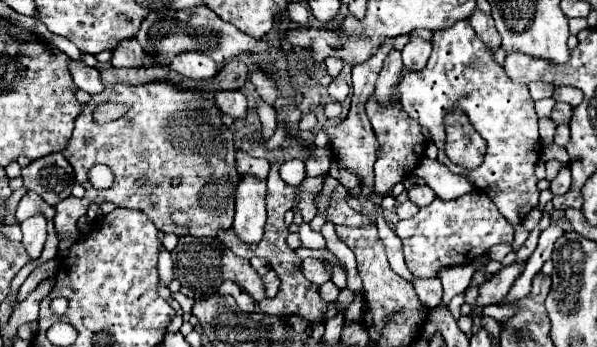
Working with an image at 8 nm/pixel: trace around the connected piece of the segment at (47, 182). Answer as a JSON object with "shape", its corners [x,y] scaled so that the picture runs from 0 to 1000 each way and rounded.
{"shape":[[[89,441],[82,452],[69,452],[62,464],[52,464],[49,481],[35,487],[35,510],[39,527],[49,550],[59,550],[75,585],[82,591],[95,591],[99,579],[112,573],[119,562],[119,539],[126,533],[126,499],[122,481],[116,476],[116,464],[102,447],[102,441]]]}

